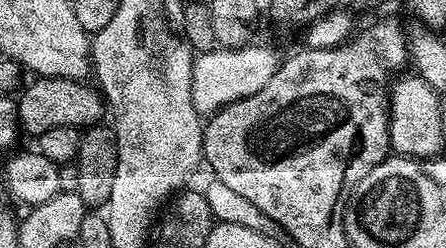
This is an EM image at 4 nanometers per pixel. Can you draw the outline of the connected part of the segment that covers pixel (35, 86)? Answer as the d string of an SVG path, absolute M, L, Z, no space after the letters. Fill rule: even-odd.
M42 76L32 79L28 86L25 84L19 90L20 97L16 101L21 130L27 136L29 133L32 139L38 139L43 133L50 131L50 127L76 129L101 124L106 117L106 102L91 84L84 84L88 83L83 80L71 81L65 77Z

